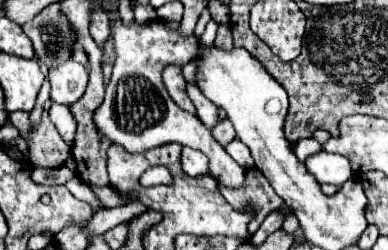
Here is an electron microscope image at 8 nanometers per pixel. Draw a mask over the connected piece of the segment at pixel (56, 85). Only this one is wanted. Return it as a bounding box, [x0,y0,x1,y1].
[47,59,89,105]

